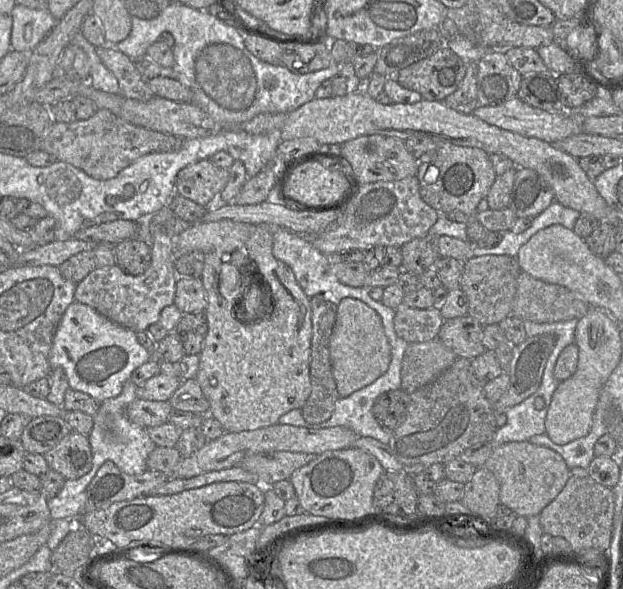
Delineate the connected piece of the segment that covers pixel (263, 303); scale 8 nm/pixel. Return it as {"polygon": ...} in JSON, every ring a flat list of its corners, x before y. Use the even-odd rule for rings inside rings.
{"polygon":[[256,225,253,234,245,243,244,251,247,257,254,264,255,266,254,269,257,271,258,277,266,281,268,292,264,291,263,300,260,300,261,295,259,295,258,293,259,300,257,301,257,307,254,312,246,312,238,308,238,306,235,304,233,300,234,287,233,279,234,281,238,282,238,270,240,270,240,266,238,265,237,261,234,262,234,260,230,260,230,257,228,256,231,253,216,253,216,252,205,253,204,268,200,279,204,286,207,298,207,307,205,309,205,314,208,324,208,330,203,341,202,350,199,354,199,369,195,379,200,385,204,396,210,403,209,415,218,420,220,424,224,427,226,432,250,431,277,424,279,418,285,413,296,408,301,409,311,394,310,353,312,341,312,312,310,298,307,297,307,295,304,293,304,291,298,284,292,269,287,264,274,257,272,253,272,248,273,248,273,227,270,227,269,225],[219,262,227,263,227,270,230,271,230,273,225,273,223,281,222,281,222,266,221,264,219,264],[271,302,273,302,274,310,272,311,270,317,266,317,268,314,270,314,269,308,271,307]]}

